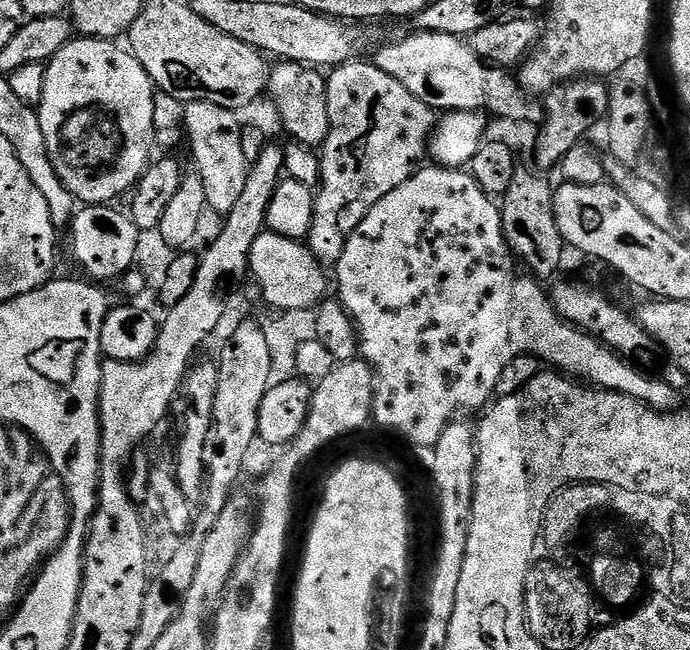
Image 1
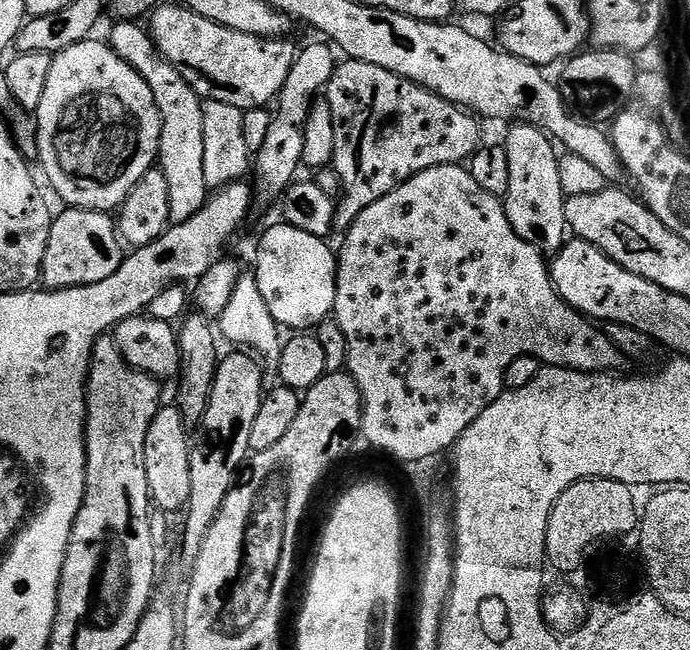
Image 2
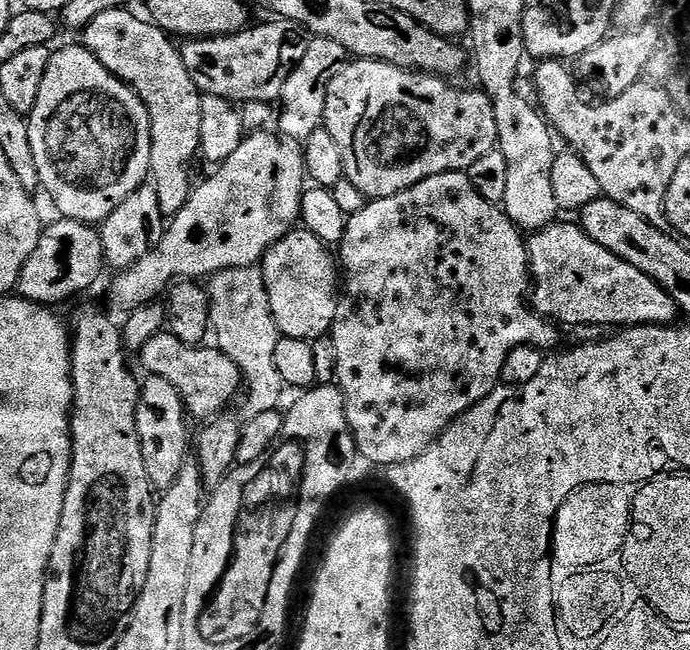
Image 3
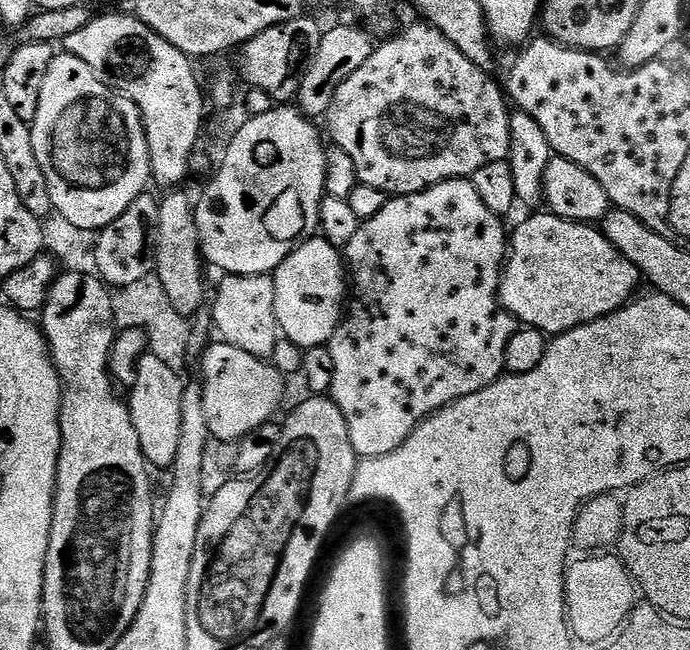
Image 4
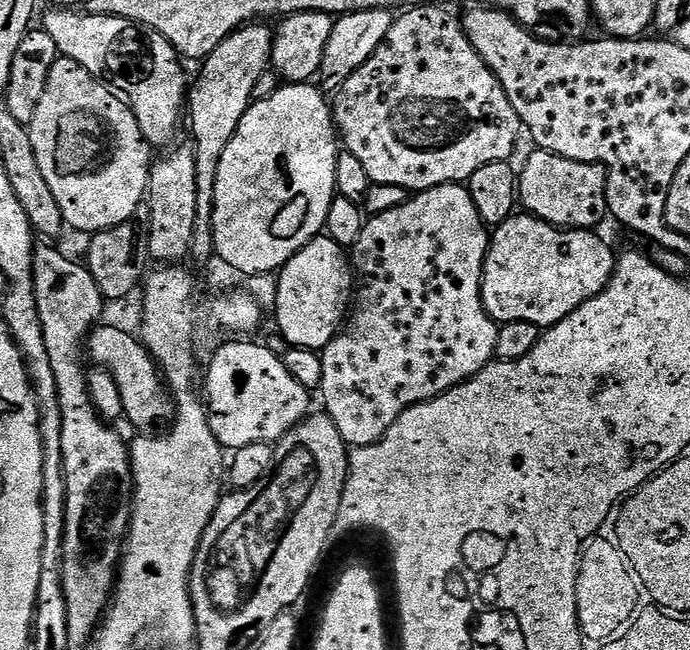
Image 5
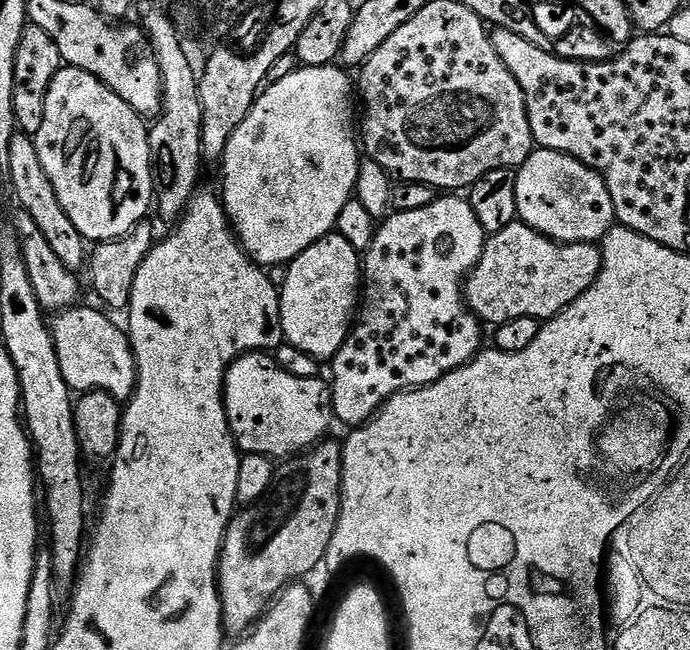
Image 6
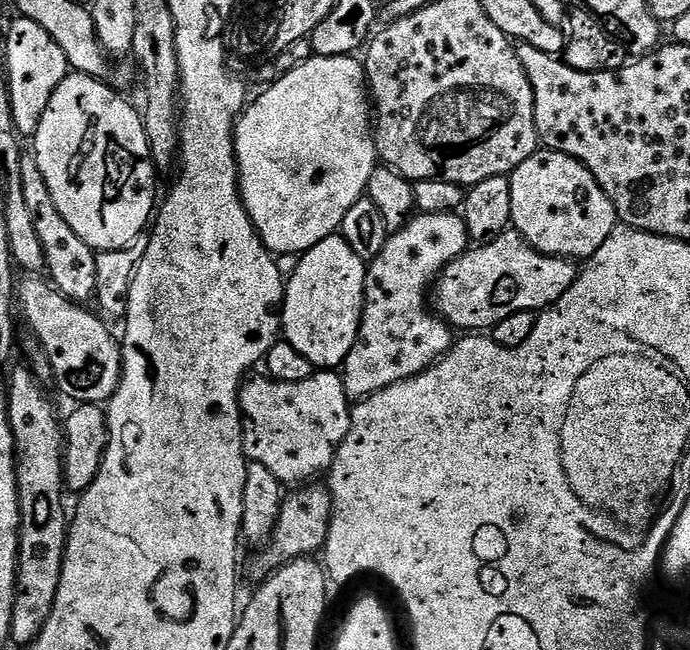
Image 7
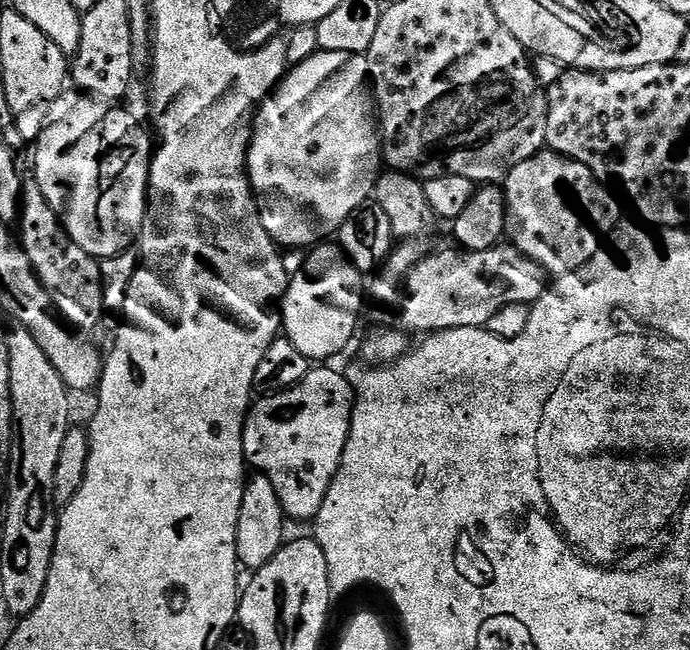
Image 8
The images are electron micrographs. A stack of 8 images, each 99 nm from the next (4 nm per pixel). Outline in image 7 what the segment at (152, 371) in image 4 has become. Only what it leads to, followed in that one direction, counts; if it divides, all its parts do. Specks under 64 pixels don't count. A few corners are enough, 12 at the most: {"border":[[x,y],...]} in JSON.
{"border":[[43,275],[15,287],[57,390],[107,403],[121,345]]}

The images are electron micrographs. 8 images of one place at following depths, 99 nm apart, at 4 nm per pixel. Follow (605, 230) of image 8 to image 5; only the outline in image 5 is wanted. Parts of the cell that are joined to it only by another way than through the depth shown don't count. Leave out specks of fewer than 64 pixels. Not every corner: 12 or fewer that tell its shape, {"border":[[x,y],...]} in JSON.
{"border":[[533,151],[523,211],[592,230],[609,215],[603,164]]}

